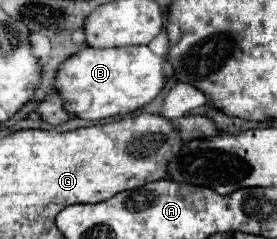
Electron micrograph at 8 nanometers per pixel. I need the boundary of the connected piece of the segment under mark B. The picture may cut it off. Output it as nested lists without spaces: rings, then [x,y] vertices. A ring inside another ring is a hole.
[[[145,44],[125,48],[83,48],[67,58],[55,78],[55,90],[67,114],[83,120],[103,120],[133,114],[149,104],[163,88],[163,56],[155,56]]]

